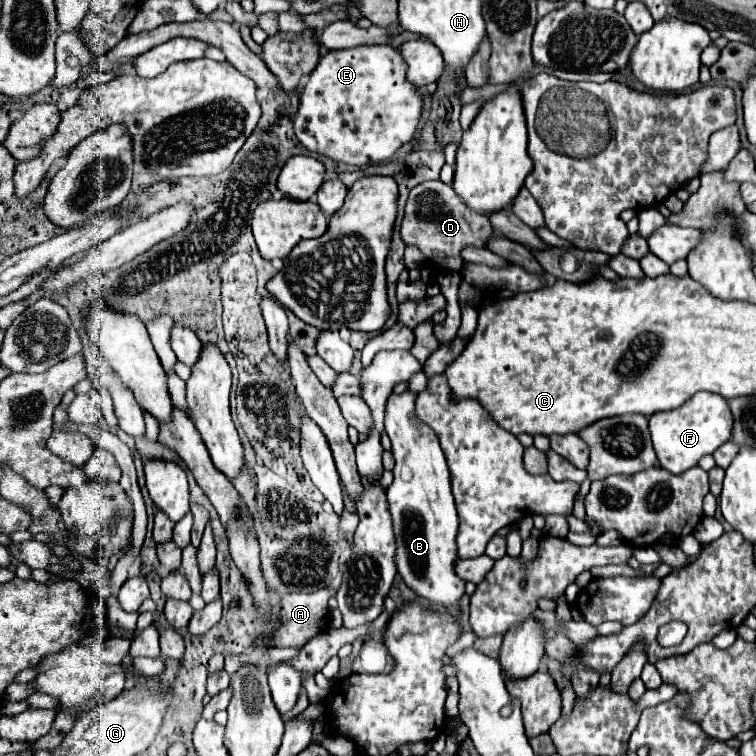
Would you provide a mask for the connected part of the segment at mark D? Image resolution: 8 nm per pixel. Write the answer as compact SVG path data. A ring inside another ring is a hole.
M430 180L420 182L410 190L406 214L402 220L402 240L406 244L416 244L428 258L430 266L434 266L432 258L438 254L460 256L462 248L468 244L486 246L486 240L492 234L494 228L490 220L484 218L484 214L474 214L474 210L468 210L450 184L444 184L442 180Z

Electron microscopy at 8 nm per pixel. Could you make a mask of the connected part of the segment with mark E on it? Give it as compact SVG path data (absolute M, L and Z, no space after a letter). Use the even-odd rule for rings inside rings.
M390 44L326 52L300 94L294 130L302 146L354 166L388 160L412 140L422 114L420 88L406 80L406 70L400 48Z

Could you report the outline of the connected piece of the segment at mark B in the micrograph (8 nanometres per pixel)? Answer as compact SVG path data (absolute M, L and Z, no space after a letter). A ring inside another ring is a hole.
M406 390L402 394L390 394L386 402L386 434L392 442L392 454L396 460L394 466L394 482L388 488L388 502L390 502L390 514L394 520L394 532L396 532L396 544L398 544L398 572L402 574L404 582L422 598L426 598L434 608L448 608L450 604L458 602L464 594L464 580L460 580L454 572L454 562L458 558L456 554L456 534L458 534L458 512L454 504L454 496L450 490L450 472L446 466L444 452L440 448L436 432L416 418L414 412L416 404L416 392Z

